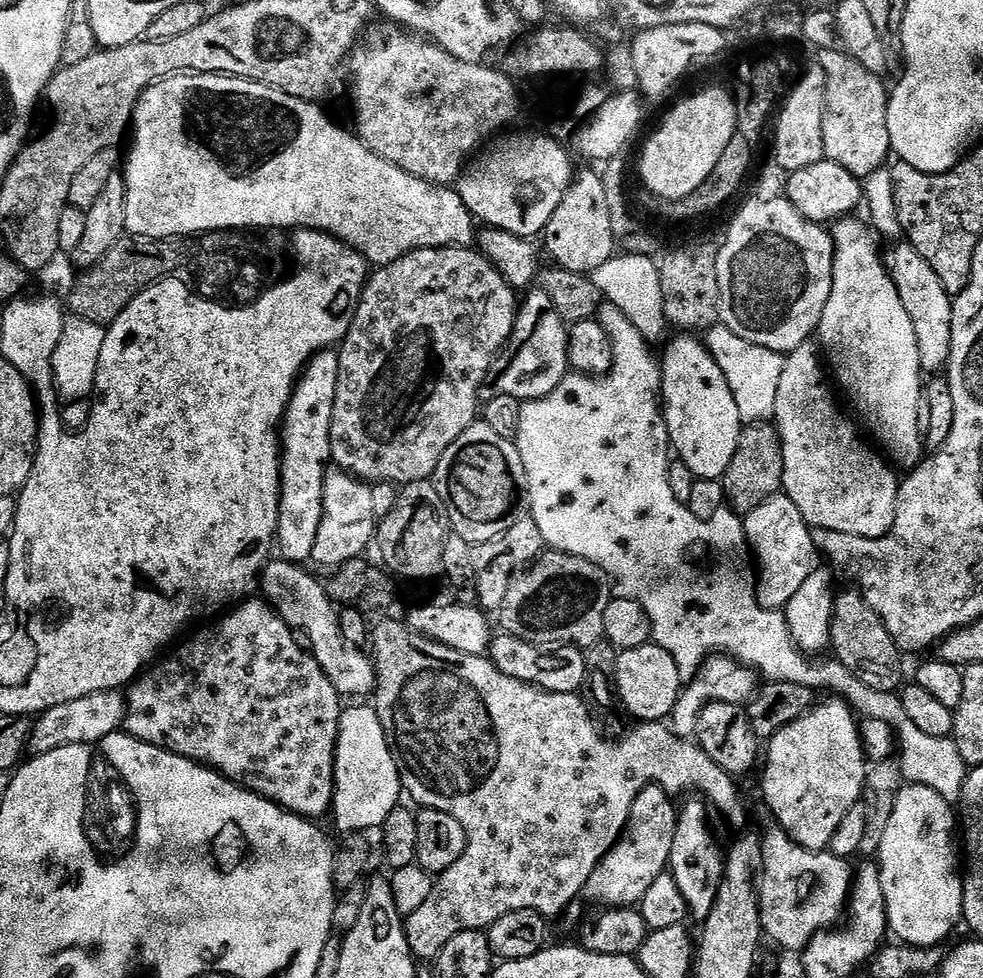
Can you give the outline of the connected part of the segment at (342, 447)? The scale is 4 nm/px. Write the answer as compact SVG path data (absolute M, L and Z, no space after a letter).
M475 247L466 248L419 248L407 252L392 264L377 267L369 275L364 286L364 293L354 314L354 322L350 330L338 345L338 390L334 390L334 418L330 426L331 463L343 468L354 476L368 482L387 482L397 486L413 484L436 475L438 462L442 462L442 454L450 450L450 446L468 427L477 423L478 409L482 404L482 389L485 380L500 355L504 351L508 339L516 325L516 310L518 307L517 289L511 288L483 252Z

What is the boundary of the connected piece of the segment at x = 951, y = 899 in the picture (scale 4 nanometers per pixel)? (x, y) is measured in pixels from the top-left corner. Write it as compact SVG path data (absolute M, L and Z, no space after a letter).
M905 786L898 794L898 802L894 802L894 814L890 814L890 826L886 826L886 834L882 838L878 863L882 890L886 894L891 935L914 948L943 945L943 940L955 930L956 923L961 923L964 914L964 876L962 856L958 851L958 816L953 805L926 786Z

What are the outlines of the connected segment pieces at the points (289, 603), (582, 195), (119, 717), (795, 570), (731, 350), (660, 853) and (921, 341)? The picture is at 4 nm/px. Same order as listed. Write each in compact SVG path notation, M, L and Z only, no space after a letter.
M279 558L269 559L260 573L259 591L263 599L276 609L276 613L306 641L312 656L341 697L368 696L376 691L376 665L361 645L352 644L342 634L340 612L333 597L308 573L307 567Z
M599 171L584 172L581 176L579 173L578 179L568 189L558 210L554 210L550 222L544 228L543 240L552 255L551 263L571 272L594 273L614 256L618 239L611 230L610 208Z
M115 688L95 692L86 698L74 698L74 702L62 702L62 706L54 706L39 713L28 739L28 752L32 756L41 756L50 754L50 750L58 750L62 746L96 744L123 729L127 705L125 693Z
M783 494L771 496L766 502L762 502L762 506L747 512L743 521L744 533L758 569L758 602L764 608L782 610L818 566L813 529L808 527L806 518L802 518L802 510L798 510L798 506L794 506L794 502L790 502L790 498Z
M722 322L708 329L706 343L718 366L722 366L722 374L726 374L730 394L734 394L734 402L738 402L741 421L745 425L771 421L776 414L778 382L782 379L784 356L774 350L766 350L766 346L746 342L746 338L738 338L738 334L734 334L734 330Z
M648 784L638 798L634 798L634 806L630 810L628 825L624 827L624 834L620 841L611 848L602 858L602 862L590 874L590 882L586 882L582 896L583 899L593 900L604 908L631 908L639 905L641 898L650 890L650 885L663 874L669 867L674 850L674 834L676 833L676 814L678 808L673 797L666 790L662 790L657 784Z
M901 242L889 251L887 249L884 261L899 292L899 298L910 314L911 322L914 323L920 369L926 374L939 373L947 365L952 345L953 299L942 286L938 274L935 274L930 264L914 250L911 244Z

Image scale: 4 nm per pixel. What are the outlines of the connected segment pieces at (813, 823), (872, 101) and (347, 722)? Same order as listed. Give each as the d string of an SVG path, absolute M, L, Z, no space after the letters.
M828 698L823 702L817 703L802 718L798 718L794 722L790 722L790 726L786 726L782 730L778 730L778 734L774 734L771 740L766 744L766 759L764 764L764 800L768 803L768 808L772 811L771 819L782 825L786 830L786 834L795 844L801 844L803 848L808 848L811 852L823 852L831 845L834 838L834 830L838 830L838 826L842 823L842 818L846 818L846 810L850 810L850 806L861 803L864 795L864 786L868 778L869 765L866 763L866 753L864 751L864 742L860 739L860 724L851 708L840 698Z
M824 50L819 53L818 57L820 57L818 66L828 79L826 118L822 126L823 141L826 142L825 157L838 162L838 166L846 166L846 170L850 170L850 174L867 178L885 167L889 163L888 156L893 155L890 130L888 129L889 89L887 87L884 89L885 81L881 77L870 74L870 70L866 70L866 66L859 64L846 51Z
M345 707L341 711L336 743L336 791L340 794L348 792L348 832L365 831L364 812L368 812L369 826L379 829L386 822L386 818L390 818L390 810L394 810L401 803L400 771L375 707Z

